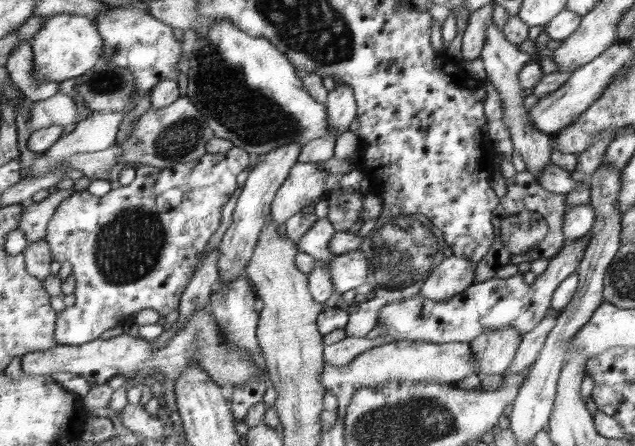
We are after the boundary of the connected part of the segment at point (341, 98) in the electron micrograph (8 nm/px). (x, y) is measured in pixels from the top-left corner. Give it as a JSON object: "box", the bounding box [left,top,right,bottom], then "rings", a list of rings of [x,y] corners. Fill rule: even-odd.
{"box":[325,85,357,137],"rings":[[[336,85],[328,93],[325,104],[328,110],[328,126],[332,130],[332,137],[339,137],[350,128],[352,120],[357,116],[355,92],[350,86]]]}

